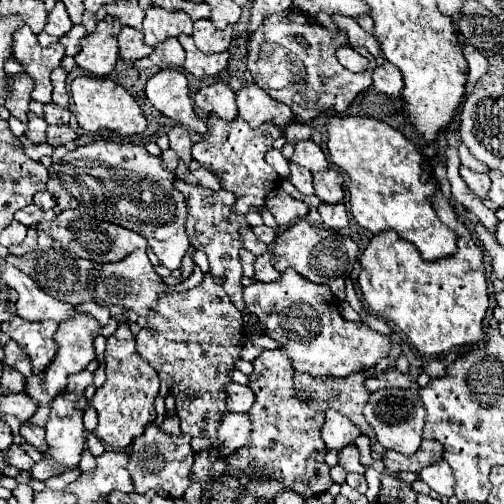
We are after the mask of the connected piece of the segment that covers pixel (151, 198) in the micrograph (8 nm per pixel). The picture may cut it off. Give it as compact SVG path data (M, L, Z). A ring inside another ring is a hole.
M94 141L94 143L82 145L76 151L68 153L62 161L52 163L48 191L52 193L52 197L56 199L56 205L60 209L80 209L94 219L118 223L122 227L128 227L128 229L144 235L146 241L150 243L152 251L158 255L160 265L174 271L180 267L182 257L186 255L186 251L190 247L188 235L184 229L186 217L188 217L188 211L186 211L188 207L184 201L184 195L174 187L174 179L176 179L176 175L162 167L162 159L150 155L144 145Z

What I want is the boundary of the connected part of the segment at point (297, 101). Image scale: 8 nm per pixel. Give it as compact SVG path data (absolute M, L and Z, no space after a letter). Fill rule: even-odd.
M288 9L268 17L268 21L264 21L264 25L256 29L256 33L252 33L248 41L248 69L258 87L262 87L272 99L290 105L296 123L308 123L320 113L332 109L336 113L346 111L346 107L372 85L376 59L368 53L366 47L354 47L360 55L370 59L370 67L362 73L352 73L336 59L336 49L342 45L348 45L348 37L344 31L328 31L297 9ZM298 35L306 41L306 45L298 41Z

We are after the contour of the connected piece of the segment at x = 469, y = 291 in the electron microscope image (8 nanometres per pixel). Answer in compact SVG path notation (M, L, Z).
M438 191L432 197L432 203L436 207L440 221L448 223L450 229L458 234L458 253L452 255L450 259L440 259L440 261L424 261L418 257L418 249L408 243L400 241L396 233L380 233L374 235L364 249L360 263L362 271L358 277L358 285L362 289L362 297L368 305L368 313L378 315L398 327L398 331L406 333L410 343L418 349L420 355L440 355L446 353L452 347L458 345L472 345L484 339L482 333L482 319L488 309L488 293L486 293L486 279L484 279L484 261L482 261L482 251L480 247L470 239L470 231L456 219L452 207L446 203L444 195Z

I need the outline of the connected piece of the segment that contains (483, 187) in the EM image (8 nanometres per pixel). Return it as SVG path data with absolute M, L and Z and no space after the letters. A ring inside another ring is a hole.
M460 165L460 177L470 187L472 193L476 193L480 199L486 199L486 193L490 189L490 177L488 177L488 173L478 173L478 171L472 171L470 167Z

